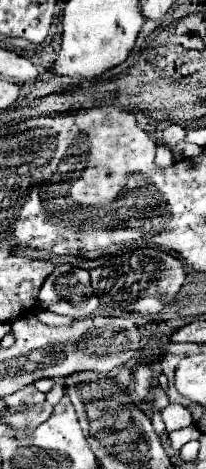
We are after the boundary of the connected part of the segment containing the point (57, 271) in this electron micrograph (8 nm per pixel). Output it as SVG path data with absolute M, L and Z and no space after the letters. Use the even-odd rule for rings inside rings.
M58 264L42 284L38 304L54 314L84 320L94 314L100 300L90 286L88 270L72 264Z

